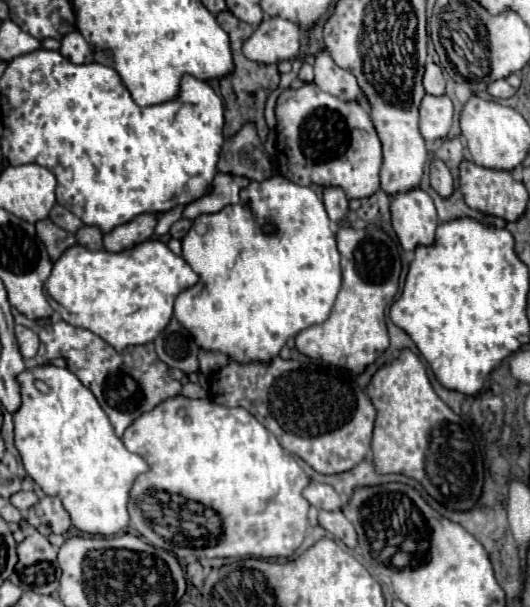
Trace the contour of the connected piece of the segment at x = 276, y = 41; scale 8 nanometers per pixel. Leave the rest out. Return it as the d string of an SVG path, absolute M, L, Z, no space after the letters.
M266 17L244 43L244 55L256 63L282 63L300 55L300 29L288 19Z

